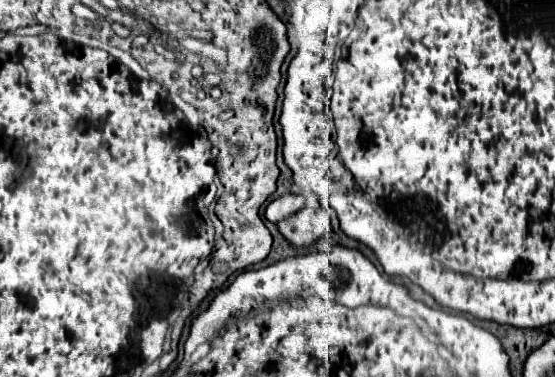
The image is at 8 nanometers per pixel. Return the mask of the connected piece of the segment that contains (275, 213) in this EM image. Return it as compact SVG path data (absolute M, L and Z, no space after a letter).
M286 193L278 199L274 199L272 203L268 203L266 207L266 219L272 223L278 223L280 219L286 219L288 215L296 213L298 209L302 209L306 203L306 199L302 195L294 195L294 193Z

